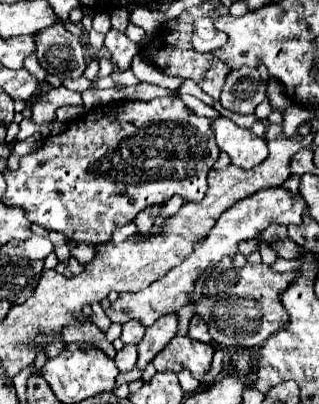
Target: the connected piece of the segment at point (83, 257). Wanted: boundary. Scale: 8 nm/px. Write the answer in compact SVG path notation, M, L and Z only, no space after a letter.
M69 243L70 254L76 258L82 265L87 264L94 258L95 246L87 243Z

